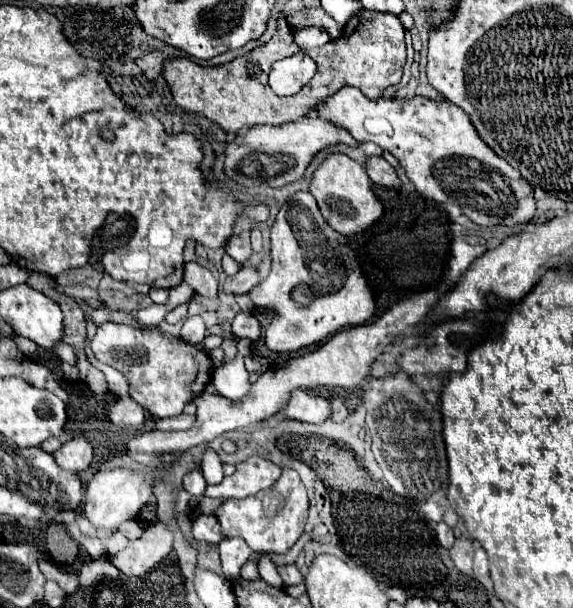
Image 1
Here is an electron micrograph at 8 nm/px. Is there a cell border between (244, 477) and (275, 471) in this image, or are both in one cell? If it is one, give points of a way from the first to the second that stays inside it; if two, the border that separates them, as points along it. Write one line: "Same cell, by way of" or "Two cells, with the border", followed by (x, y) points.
Same cell, by way of (259, 472)

